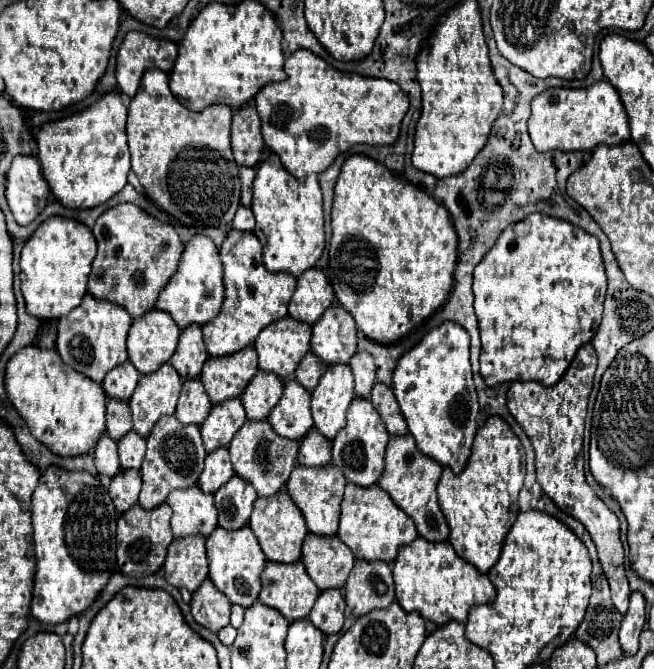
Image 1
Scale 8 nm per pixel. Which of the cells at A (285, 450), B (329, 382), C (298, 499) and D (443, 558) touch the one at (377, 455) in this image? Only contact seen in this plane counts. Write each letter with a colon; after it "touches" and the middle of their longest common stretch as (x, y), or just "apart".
A: apart
B: touches (345, 418)
C: touches (340, 471)
D: apart

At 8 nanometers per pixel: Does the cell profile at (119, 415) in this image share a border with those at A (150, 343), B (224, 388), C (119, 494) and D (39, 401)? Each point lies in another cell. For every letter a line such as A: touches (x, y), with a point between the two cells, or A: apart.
A: apart
B: apart
C: apart
D: touches (105, 415)

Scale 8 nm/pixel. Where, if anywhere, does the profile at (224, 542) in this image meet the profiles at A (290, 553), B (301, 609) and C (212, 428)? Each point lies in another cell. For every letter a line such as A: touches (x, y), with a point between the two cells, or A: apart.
A: touches (258, 542)
B: touches (260, 580)
C: apart

